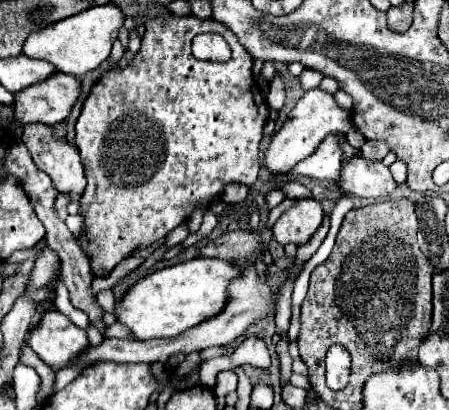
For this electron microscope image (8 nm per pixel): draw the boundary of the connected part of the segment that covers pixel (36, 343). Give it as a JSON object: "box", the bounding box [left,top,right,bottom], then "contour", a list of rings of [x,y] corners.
{"box":[28,309,88,371],"contour":[[[56,309],[40,315],[40,321],[28,331],[28,341],[38,357],[54,371],[66,367],[70,359],[88,347],[86,331]]]}

